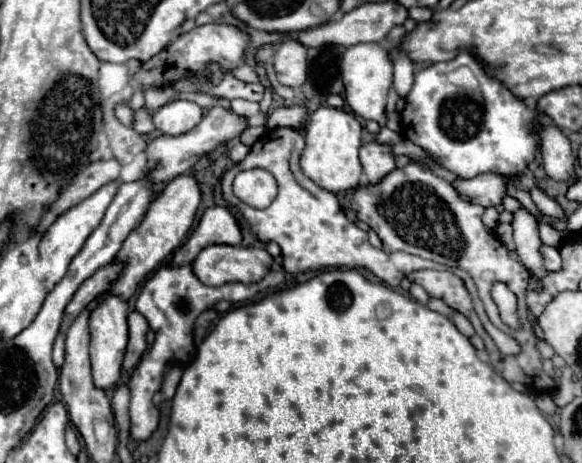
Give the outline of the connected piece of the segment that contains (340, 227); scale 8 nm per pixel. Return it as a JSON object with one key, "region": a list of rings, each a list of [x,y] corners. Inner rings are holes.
{"region":[[[290,127],[266,129],[266,133],[252,145],[246,159],[224,173],[222,197],[226,203],[234,205],[240,211],[240,215],[250,223],[250,231],[260,241],[264,241],[264,243],[276,241],[280,245],[282,255],[286,259],[288,273],[298,273],[298,271],[306,273],[306,271],[318,271],[318,269],[326,269],[326,267],[368,269],[382,283],[386,283],[390,287],[398,287],[400,279],[406,273],[412,273],[418,269],[444,269],[442,265],[434,265],[432,261],[426,261],[418,255],[410,255],[410,253],[402,253],[402,251],[388,255],[382,249],[374,249],[368,241],[368,233],[362,231],[360,227],[356,227],[352,221],[348,221],[348,217],[344,215],[344,211],[338,205],[335,194],[324,190],[324,197],[320,199],[320,197],[310,195],[306,189],[302,189],[296,183],[296,179],[288,167],[292,139],[284,131],[294,131],[294,129],[290,129]],[[254,167],[262,167],[262,169],[270,171],[278,181],[278,197],[266,209],[248,207],[240,199],[236,199],[236,195],[232,193],[232,177],[236,177],[238,171],[254,169]]]}

